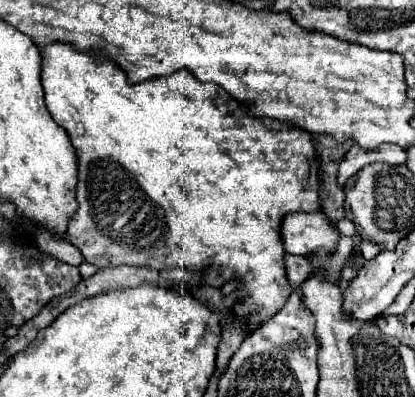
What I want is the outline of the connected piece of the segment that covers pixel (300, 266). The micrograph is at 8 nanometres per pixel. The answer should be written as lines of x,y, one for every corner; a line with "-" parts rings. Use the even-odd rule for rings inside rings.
284,253
284,265
286,265
288,281
292,287
298,287
300,281
304,281
308,277
308,273
312,273
312,265
308,263
308,259
304,259
300,255

